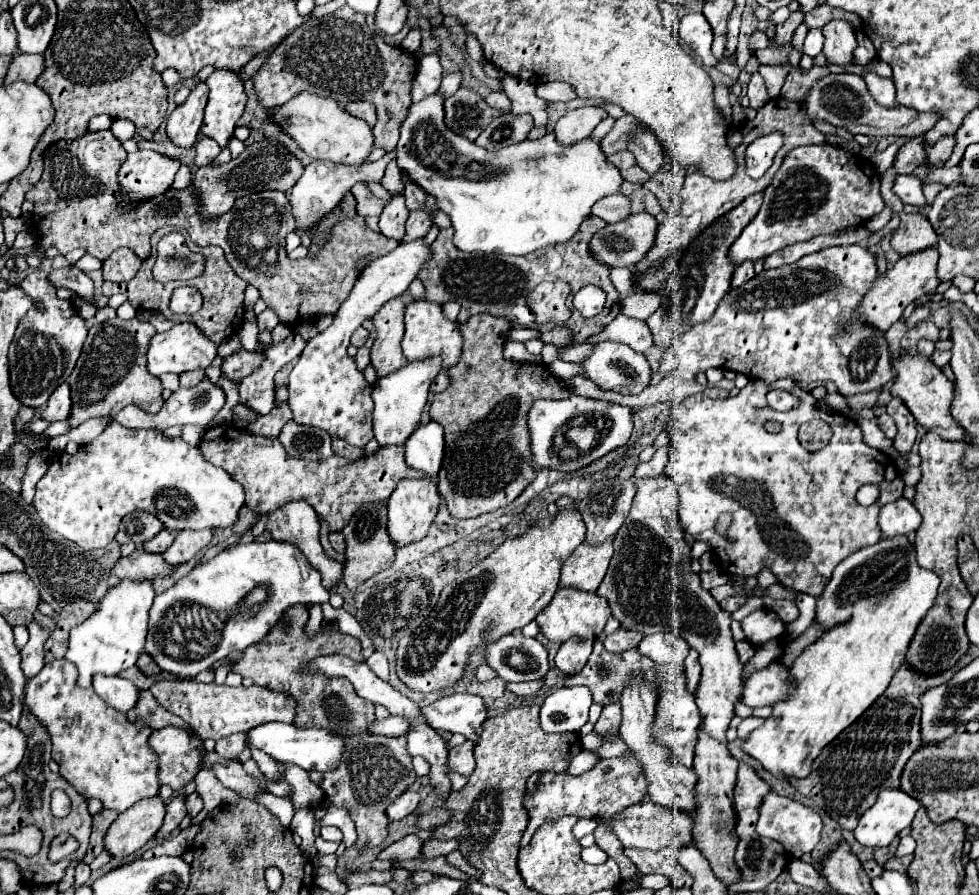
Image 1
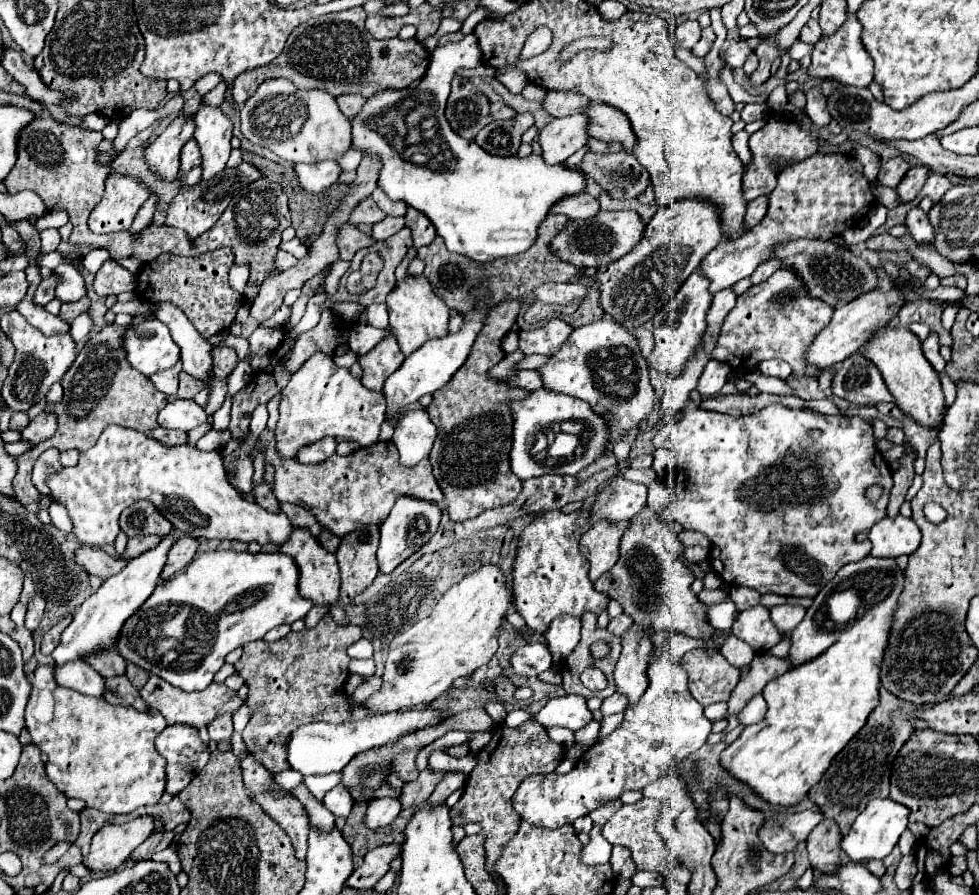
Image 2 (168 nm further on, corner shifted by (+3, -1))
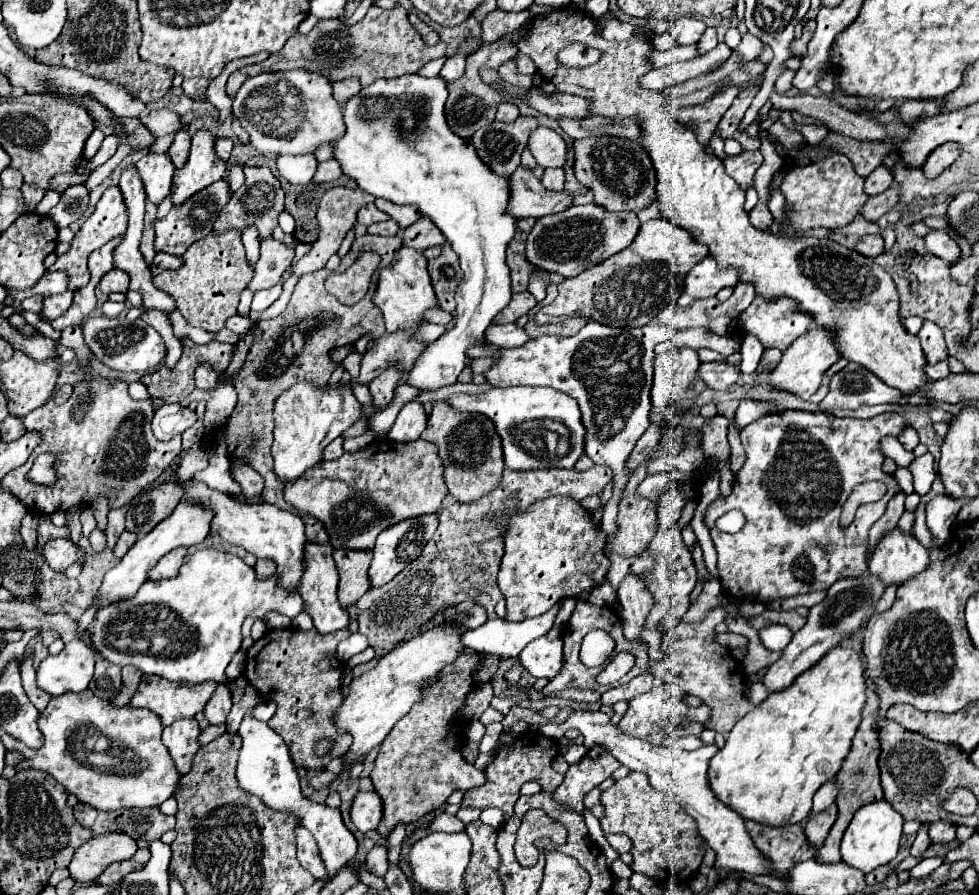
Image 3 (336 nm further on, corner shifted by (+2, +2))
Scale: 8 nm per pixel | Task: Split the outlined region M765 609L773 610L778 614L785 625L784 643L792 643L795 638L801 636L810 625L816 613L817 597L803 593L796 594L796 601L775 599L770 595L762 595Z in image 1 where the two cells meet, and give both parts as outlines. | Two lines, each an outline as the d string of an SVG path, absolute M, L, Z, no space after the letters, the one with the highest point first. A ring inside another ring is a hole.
M803 593L796 594L796 606L798 606L799 615L794 622L785 625L784 643L792 643L795 638L801 636L810 625L814 625L813 620L816 613L817 597L812 597Z
M762 595L761 599L765 609L776 612L780 620L784 622L784 625L789 625L790 622L794 622L798 618L799 610L795 601L775 599L770 597L770 595Z

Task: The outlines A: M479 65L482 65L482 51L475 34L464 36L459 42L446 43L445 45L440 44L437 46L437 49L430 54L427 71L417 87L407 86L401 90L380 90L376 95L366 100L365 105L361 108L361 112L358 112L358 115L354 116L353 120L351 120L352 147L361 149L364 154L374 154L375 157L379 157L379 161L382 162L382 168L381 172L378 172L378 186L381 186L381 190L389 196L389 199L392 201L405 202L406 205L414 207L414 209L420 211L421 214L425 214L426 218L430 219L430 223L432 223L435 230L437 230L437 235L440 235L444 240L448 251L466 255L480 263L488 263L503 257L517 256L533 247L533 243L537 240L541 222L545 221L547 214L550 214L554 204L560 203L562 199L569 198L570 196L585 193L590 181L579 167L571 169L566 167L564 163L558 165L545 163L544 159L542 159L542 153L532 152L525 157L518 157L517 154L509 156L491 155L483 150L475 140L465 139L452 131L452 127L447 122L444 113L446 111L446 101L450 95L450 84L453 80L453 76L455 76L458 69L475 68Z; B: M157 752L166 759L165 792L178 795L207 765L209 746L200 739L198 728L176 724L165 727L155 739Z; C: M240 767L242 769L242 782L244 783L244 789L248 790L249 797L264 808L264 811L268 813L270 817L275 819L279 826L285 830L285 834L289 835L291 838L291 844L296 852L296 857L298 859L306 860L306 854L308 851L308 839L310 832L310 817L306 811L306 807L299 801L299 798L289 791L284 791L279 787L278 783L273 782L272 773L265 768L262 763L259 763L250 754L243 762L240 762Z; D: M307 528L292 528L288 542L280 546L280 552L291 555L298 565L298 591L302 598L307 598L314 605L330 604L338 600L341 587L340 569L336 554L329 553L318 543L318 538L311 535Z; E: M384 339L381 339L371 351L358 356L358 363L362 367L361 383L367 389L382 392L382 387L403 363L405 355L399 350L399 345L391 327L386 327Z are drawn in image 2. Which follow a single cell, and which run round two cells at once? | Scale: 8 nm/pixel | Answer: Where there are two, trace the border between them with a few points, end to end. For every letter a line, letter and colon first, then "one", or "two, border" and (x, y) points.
A: one
B: one
C: two, border (279, 788), (264, 790), (249, 793)
D: one
E: one

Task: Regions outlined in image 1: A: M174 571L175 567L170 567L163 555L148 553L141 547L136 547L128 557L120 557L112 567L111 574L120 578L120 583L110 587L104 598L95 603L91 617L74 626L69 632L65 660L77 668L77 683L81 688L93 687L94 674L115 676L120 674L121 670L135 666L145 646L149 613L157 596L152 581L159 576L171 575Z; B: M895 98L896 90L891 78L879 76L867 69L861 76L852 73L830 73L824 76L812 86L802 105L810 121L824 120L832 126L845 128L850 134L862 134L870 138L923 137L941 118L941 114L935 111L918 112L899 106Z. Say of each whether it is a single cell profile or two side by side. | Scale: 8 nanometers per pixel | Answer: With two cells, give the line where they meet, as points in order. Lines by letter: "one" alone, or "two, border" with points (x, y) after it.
A: two, border (121, 579), (127, 577), (131, 579), (147, 578), (152, 580)
B: two, border (860, 77), (863, 79), (867, 91), (876, 101), (888, 107), (897, 105)

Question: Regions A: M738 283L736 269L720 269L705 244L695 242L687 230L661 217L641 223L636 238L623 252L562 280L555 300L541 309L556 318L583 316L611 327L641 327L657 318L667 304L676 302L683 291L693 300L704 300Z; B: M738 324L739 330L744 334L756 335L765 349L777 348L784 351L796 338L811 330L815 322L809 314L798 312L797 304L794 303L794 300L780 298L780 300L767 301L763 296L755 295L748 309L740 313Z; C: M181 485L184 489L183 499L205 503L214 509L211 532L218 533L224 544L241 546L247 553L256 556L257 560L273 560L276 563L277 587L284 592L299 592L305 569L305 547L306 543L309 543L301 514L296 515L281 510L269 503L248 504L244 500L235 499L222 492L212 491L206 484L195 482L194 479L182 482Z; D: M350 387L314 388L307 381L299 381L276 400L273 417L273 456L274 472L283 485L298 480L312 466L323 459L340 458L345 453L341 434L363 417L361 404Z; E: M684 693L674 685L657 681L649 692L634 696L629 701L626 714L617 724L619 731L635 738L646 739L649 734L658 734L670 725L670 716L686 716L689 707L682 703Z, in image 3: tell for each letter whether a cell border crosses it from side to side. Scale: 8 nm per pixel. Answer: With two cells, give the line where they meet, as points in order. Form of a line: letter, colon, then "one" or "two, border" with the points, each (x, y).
A: two, border (708, 256), (706, 255), (685, 274), (683, 290)
B: one
C: one
D: two, border (340, 436), (338, 435), (323, 450), (323, 458)
E: one

